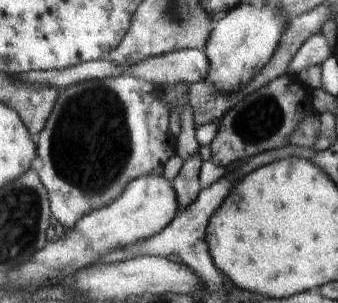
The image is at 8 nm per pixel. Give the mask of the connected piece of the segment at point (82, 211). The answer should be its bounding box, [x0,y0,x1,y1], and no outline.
[37,75,176,231]

